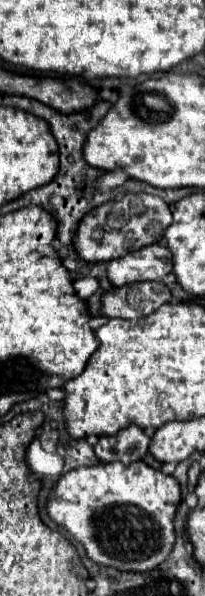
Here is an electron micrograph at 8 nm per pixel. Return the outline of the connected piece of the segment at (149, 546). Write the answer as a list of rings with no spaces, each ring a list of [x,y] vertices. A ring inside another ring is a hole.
[[[142,460],[130,466],[108,462],[64,474],[48,502],[48,514],[84,544],[96,564],[146,572],[160,566],[174,548],[174,516],[180,500],[180,484],[174,476],[154,470]]]

